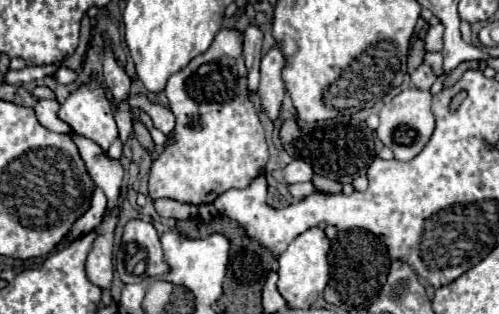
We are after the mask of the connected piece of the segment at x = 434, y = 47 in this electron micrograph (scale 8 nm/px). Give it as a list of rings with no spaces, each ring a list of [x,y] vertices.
[[[433,25],[425,35],[425,49],[427,51],[441,51],[443,49],[443,25]]]

